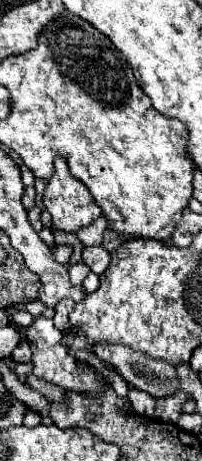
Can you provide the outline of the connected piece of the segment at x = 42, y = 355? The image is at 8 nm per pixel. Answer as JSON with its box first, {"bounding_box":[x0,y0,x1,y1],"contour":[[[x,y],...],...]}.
{"bounding_box":[26,317,106,395],"contour":[[[36,317],[32,321],[32,325],[26,329],[26,337],[30,341],[30,347],[32,347],[32,373],[48,383],[54,383],[54,385],[60,385],[64,389],[72,389],[72,391],[86,391],[86,393],[94,393],[94,395],[100,395],[100,391],[104,391],[106,387],[106,379],[96,373],[94,369],[82,369],[78,365],[78,361],[70,355],[68,347],[60,345],[60,339],[62,339],[62,333],[56,331],[52,319],[44,319],[44,317]]]}

